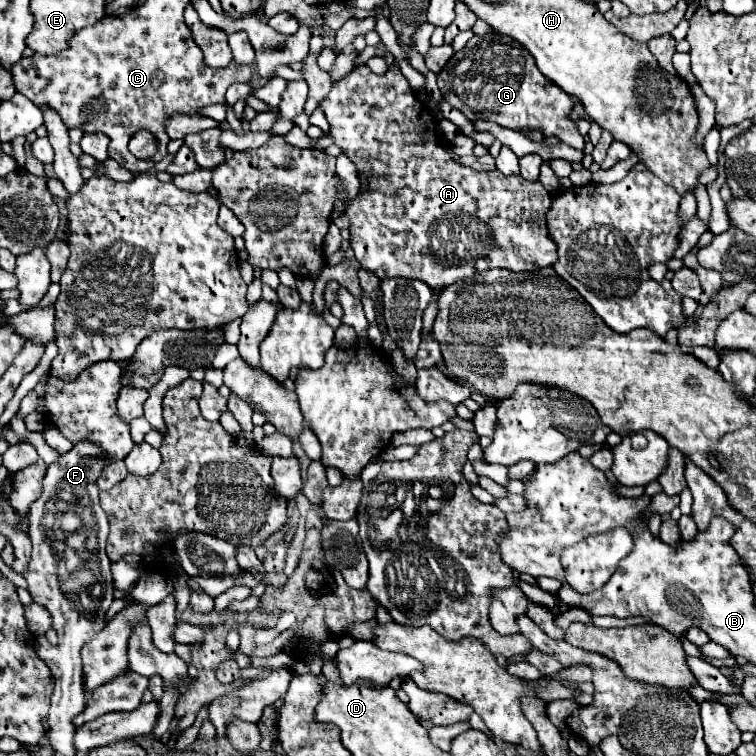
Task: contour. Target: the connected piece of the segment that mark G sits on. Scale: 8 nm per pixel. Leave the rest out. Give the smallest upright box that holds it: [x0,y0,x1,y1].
[438,33,584,151]

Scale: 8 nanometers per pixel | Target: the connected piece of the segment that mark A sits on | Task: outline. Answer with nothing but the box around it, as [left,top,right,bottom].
[320,65,556,287]

